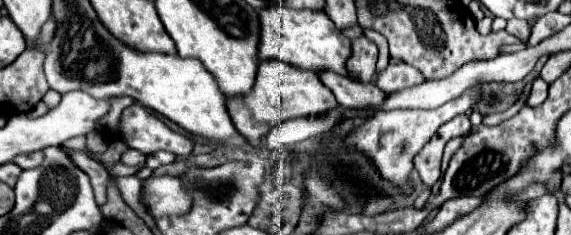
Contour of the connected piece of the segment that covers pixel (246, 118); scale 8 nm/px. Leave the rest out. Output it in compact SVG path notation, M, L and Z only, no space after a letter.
M260 61L258 77L252 93L246 97L228 97L228 111L240 135L256 145L256 137L268 135L274 125L294 117L320 117L338 109L338 101L332 91L312 71L294 69L284 61Z

